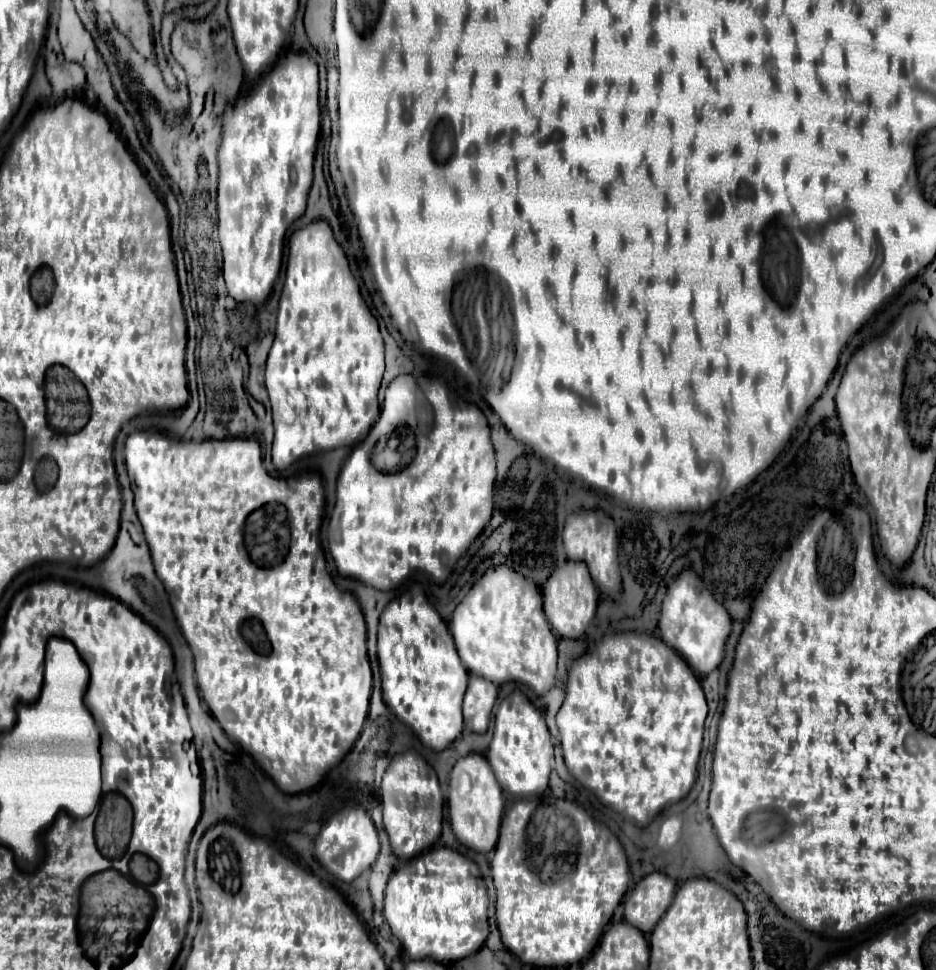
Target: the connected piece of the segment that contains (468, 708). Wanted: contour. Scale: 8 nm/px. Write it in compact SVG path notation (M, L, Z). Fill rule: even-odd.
M471 676L463 700L463 718L465 728L477 734L483 734L489 726L491 708L497 700L497 686L485 678Z

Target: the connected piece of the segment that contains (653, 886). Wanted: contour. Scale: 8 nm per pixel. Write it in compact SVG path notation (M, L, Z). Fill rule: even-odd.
M651 872L641 878L625 902L625 920L641 932L651 932L663 912L669 908L677 882L661 872Z

